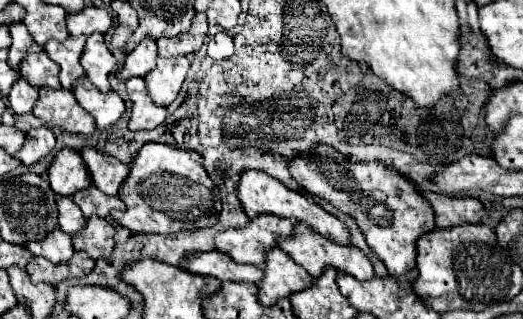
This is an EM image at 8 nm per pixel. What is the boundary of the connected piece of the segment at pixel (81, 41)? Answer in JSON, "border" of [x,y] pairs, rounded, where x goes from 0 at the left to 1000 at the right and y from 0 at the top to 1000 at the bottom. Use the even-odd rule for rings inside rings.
{"border":[[[128,119],[120,132],[90,132],[90,144],[82,144],[82,157],[90,163],[90,176],[98,176],[113,207],[117,207],[117,226],[113,226],[113,251],[120,263],[120,276],[136,276],[136,263],[147,251],[147,245],[159,245],[163,226],[151,201],[151,176],[159,163],[159,144],[163,144],[163,125],[166,119]]]}

